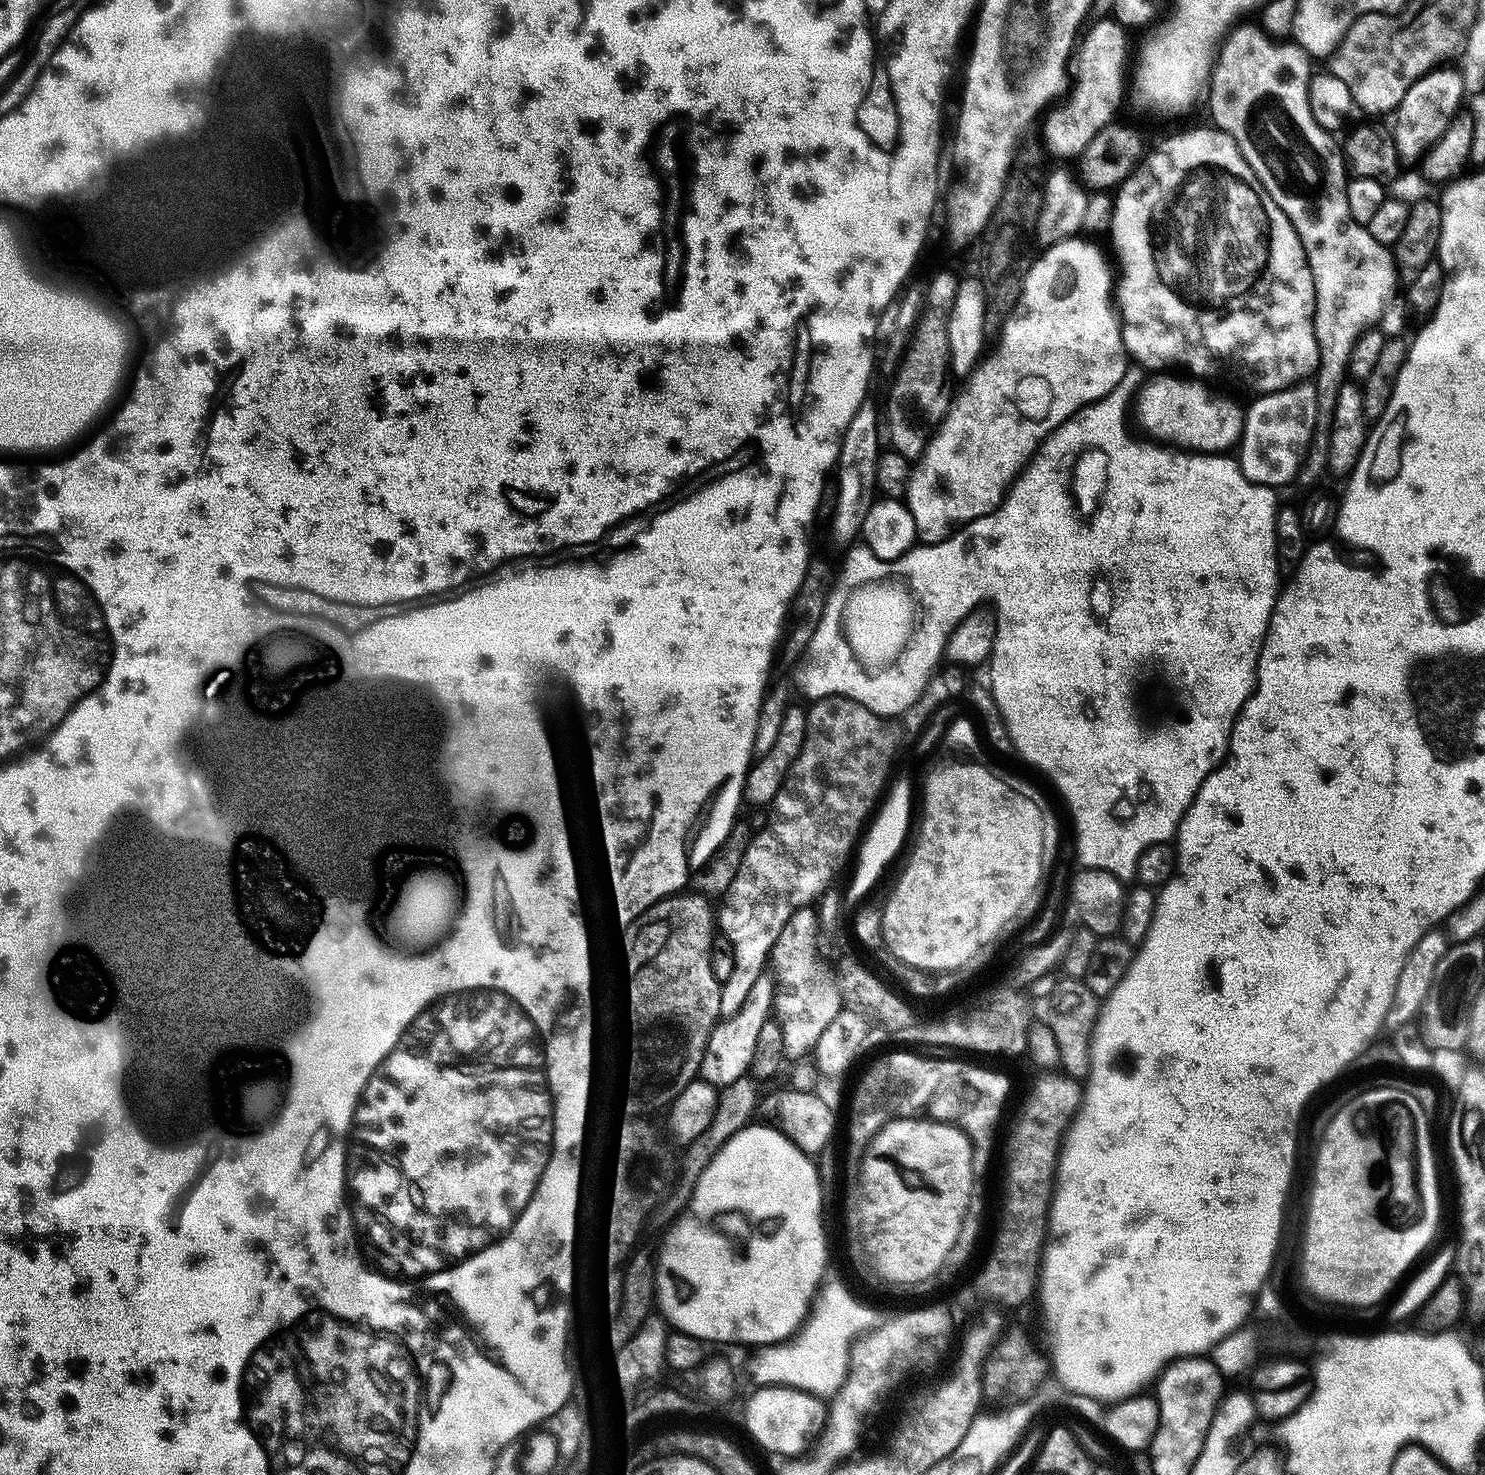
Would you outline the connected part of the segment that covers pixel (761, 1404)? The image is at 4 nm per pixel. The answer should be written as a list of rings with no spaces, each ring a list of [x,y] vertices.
[[[760,1386],[755,1389],[749,1400],[746,1400],[747,1417],[744,1424],[750,1428],[750,1437],[753,1441],[765,1447],[768,1454],[777,1452],[780,1456],[796,1456],[799,1452],[807,1453],[813,1447],[814,1441],[824,1431],[826,1419],[826,1404],[821,1397],[812,1396],[797,1388],[777,1388],[775,1386]]]

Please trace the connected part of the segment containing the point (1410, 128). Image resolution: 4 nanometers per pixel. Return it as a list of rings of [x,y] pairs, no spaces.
[[[1441,66],[1432,72],[1427,72],[1410,90],[1406,90],[1406,98],[1396,107],[1390,131],[1394,138],[1394,146],[1398,150],[1401,161],[1405,165],[1415,165],[1423,160],[1425,152],[1450,126],[1450,122],[1461,111],[1465,103],[1466,93],[1463,78],[1459,71],[1452,66]]]

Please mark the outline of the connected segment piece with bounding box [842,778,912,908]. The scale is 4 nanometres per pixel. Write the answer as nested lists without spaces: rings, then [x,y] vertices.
[[[900,778],[893,785],[889,785],[877,812],[873,815],[871,822],[867,825],[861,840],[856,848],[852,880],[843,893],[843,901],[850,908],[856,908],[862,904],[871,894],[869,894],[890,862],[901,850],[908,828],[910,826],[910,814],[912,812],[912,784],[910,781]]]

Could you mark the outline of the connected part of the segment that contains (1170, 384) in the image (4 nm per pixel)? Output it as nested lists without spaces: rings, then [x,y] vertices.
[[[1156,374],[1153,376],[1156,376],[1153,380],[1145,379],[1141,383],[1134,397],[1134,420],[1136,416],[1141,430],[1148,435],[1145,437],[1176,450],[1205,454],[1224,454],[1239,445],[1240,435],[1244,432],[1245,409],[1243,407],[1239,408],[1230,397],[1223,396],[1222,393],[1215,392],[1212,388],[1207,388],[1204,385],[1207,383],[1203,379],[1189,378],[1184,374]]]

